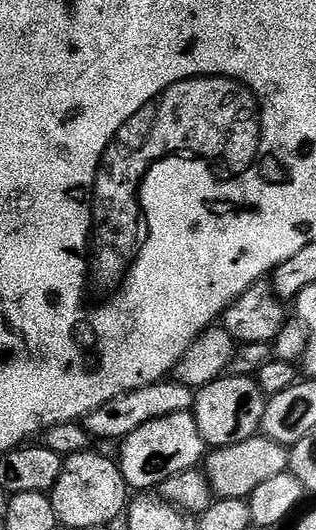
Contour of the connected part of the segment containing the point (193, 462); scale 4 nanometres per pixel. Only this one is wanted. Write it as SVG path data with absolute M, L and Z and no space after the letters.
M191 411L173 413L169 417L157 417L141 429L133 429L122 440L123 447L117 454L117 462L125 477L128 488L143 493L148 489L158 488L159 484L190 467L199 467L205 459L205 444L197 429L197 421Z

